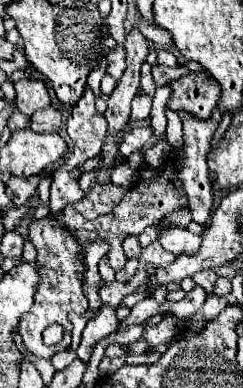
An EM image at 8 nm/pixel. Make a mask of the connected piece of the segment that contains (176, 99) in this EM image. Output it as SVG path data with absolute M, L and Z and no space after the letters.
M187 73L169 83L171 97L167 107L171 111L185 111L203 121L211 119L215 103L219 101L219 87L203 73Z

